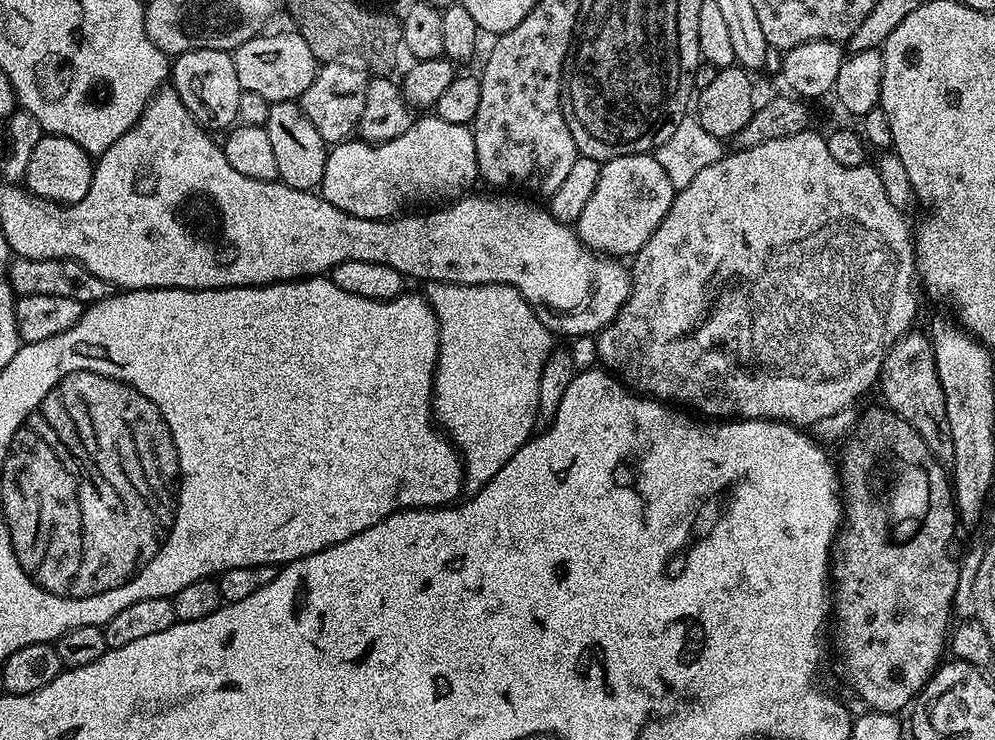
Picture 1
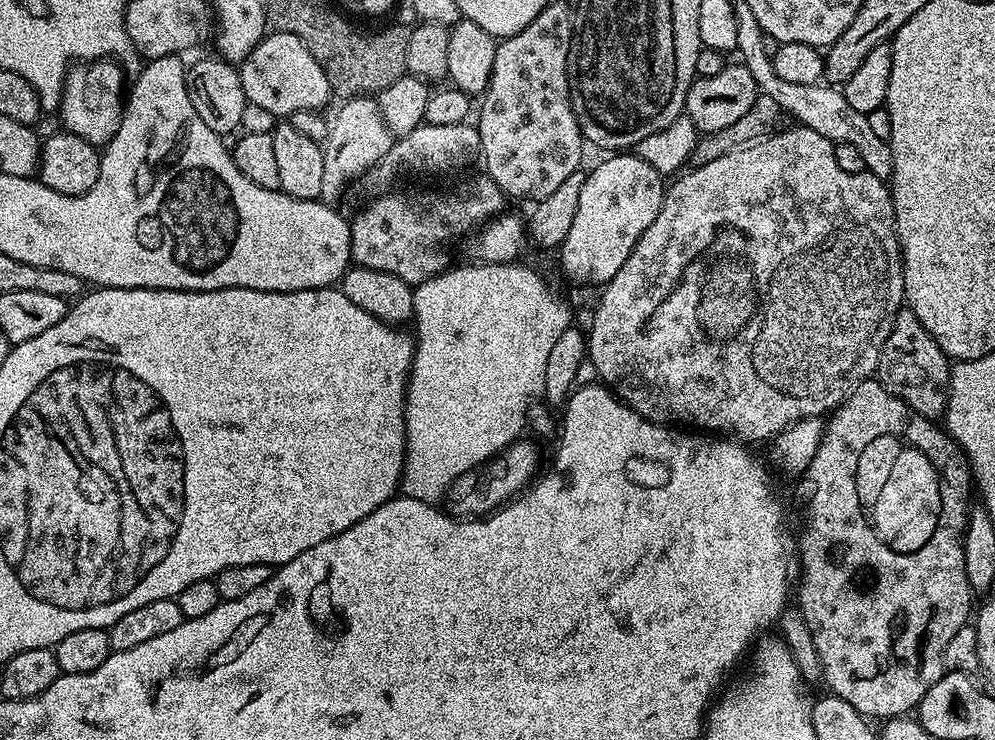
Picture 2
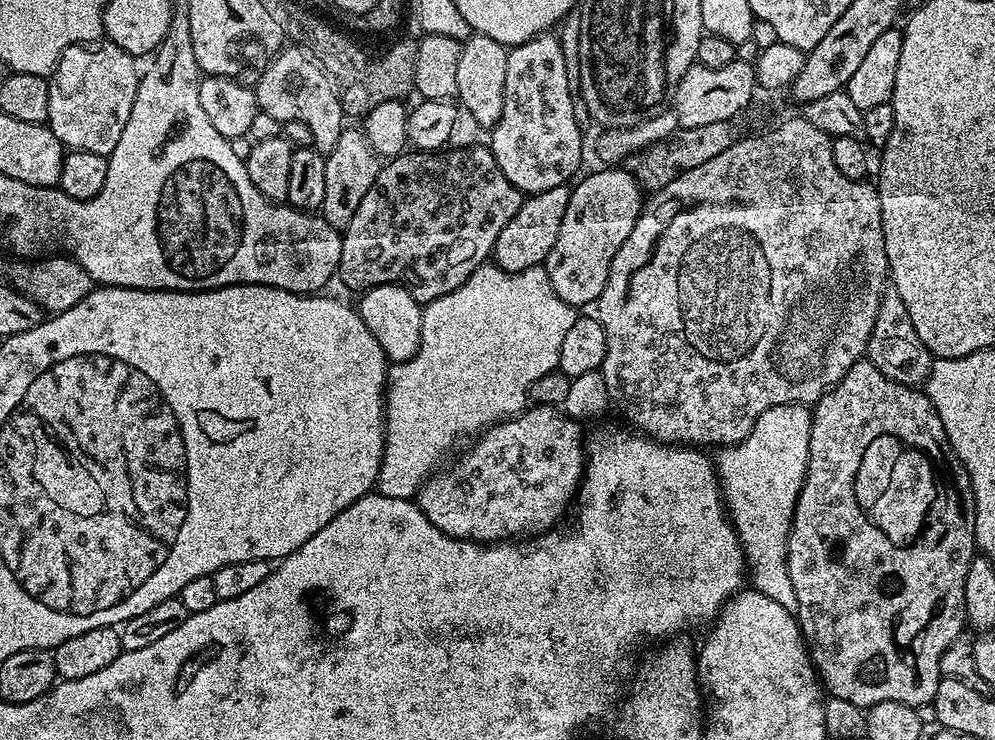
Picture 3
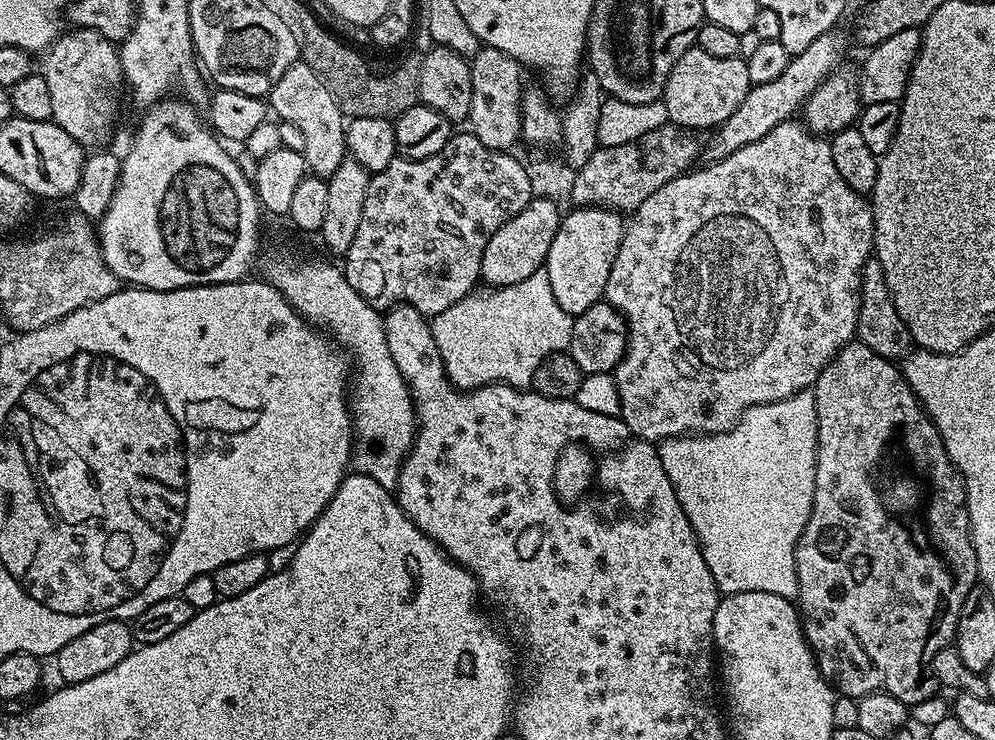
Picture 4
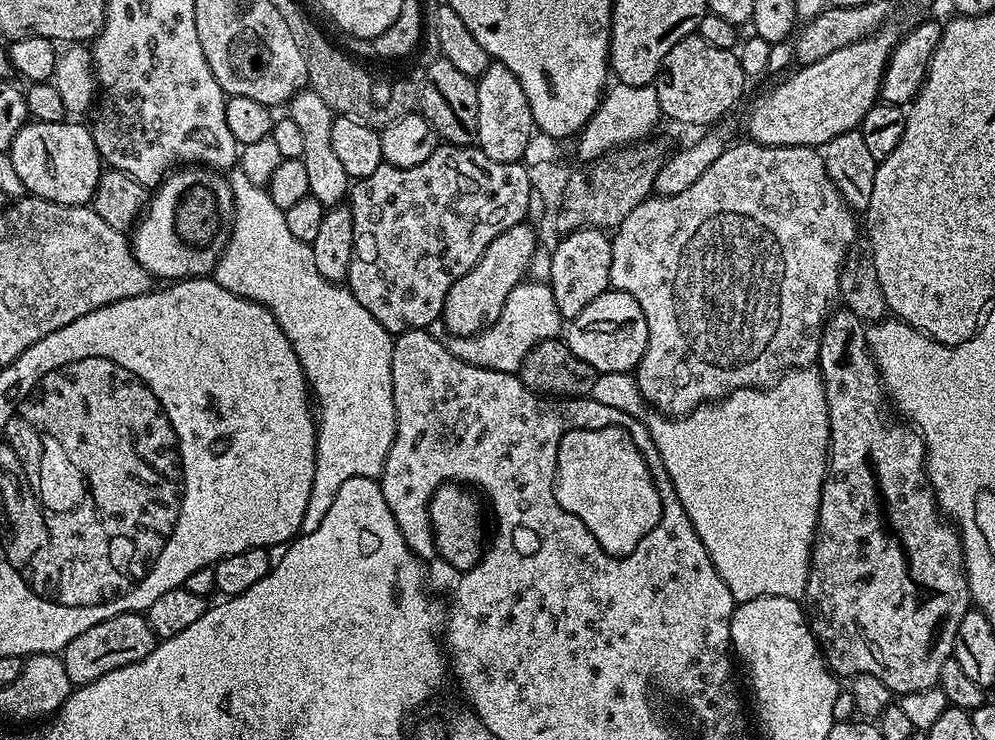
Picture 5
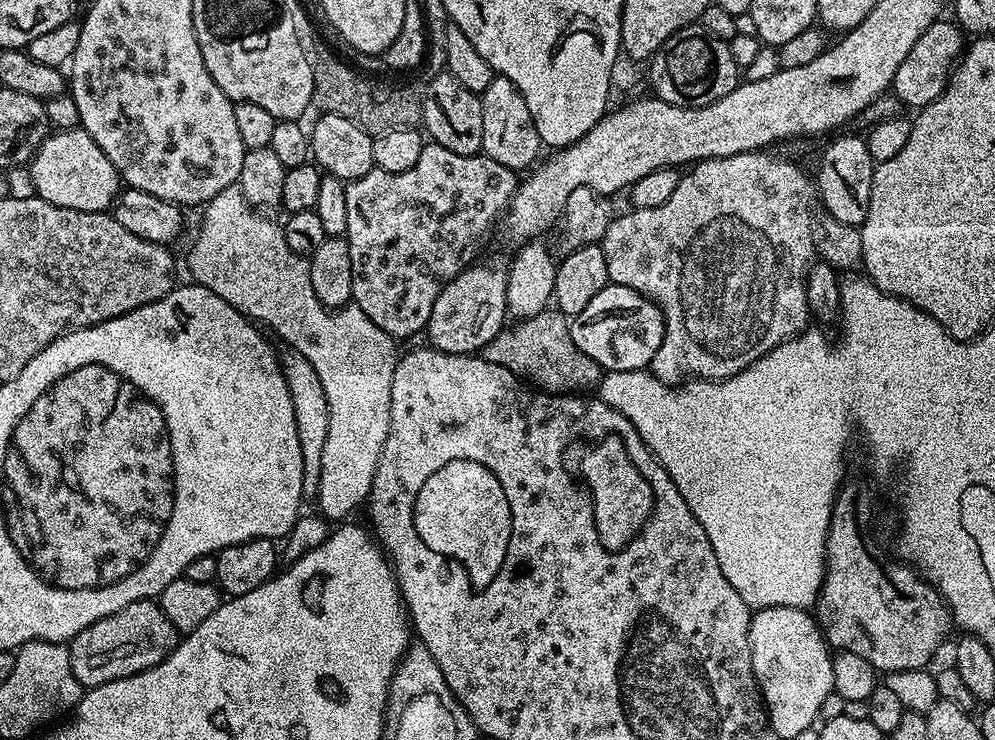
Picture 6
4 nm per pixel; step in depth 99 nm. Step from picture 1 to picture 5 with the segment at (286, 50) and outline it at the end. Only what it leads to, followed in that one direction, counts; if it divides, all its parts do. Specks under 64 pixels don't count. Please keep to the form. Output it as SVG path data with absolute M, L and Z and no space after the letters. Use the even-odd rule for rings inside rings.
M308 86L292 97L286 108L286 115L297 124L303 135L302 159L310 182L308 195L318 198L325 209L345 203L350 192L350 177L342 167L342 162L335 157L334 148L330 146L330 130L334 119L330 106L326 106L326 102L322 102L322 98L318 98L313 88Z

